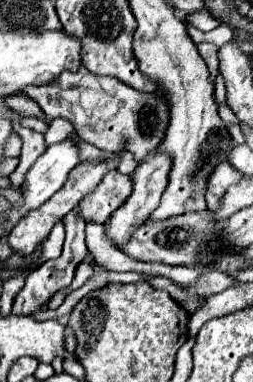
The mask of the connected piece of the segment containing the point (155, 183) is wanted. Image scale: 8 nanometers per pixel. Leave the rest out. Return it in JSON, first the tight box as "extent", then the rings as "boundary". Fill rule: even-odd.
{"extent":[105,153,171,245],"boundary":[[[153,153],[149,155],[131,175],[133,179],[133,193],[131,197],[111,215],[109,223],[105,225],[105,231],[107,231],[107,237],[115,243],[115,245],[121,245],[121,243],[127,243],[127,239],[131,237],[131,233],[143,225],[143,221],[153,213],[153,209],[157,209],[159,205],[159,199],[165,191],[165,185],[167,185],[167,179],[169,179],[169,169],[171,169],[171,161],[169,157],[165,157],[165,153]]]}

